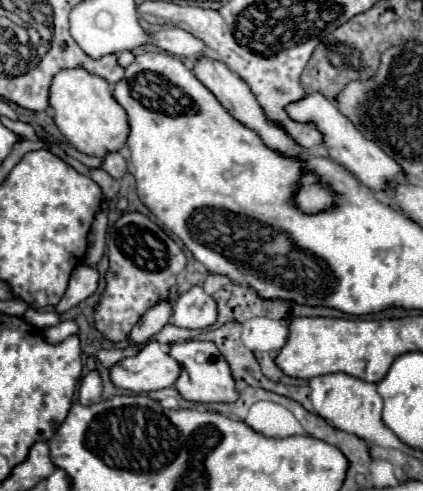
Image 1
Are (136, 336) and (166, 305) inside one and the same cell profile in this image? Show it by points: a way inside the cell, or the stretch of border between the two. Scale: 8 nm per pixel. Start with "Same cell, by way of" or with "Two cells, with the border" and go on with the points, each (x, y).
Same cell, by way of (149, 322)

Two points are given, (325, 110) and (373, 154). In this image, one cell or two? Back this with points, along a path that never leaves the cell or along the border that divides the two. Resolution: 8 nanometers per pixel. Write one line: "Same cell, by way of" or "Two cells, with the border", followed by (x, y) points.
Same cell, by way of (373, 152)

